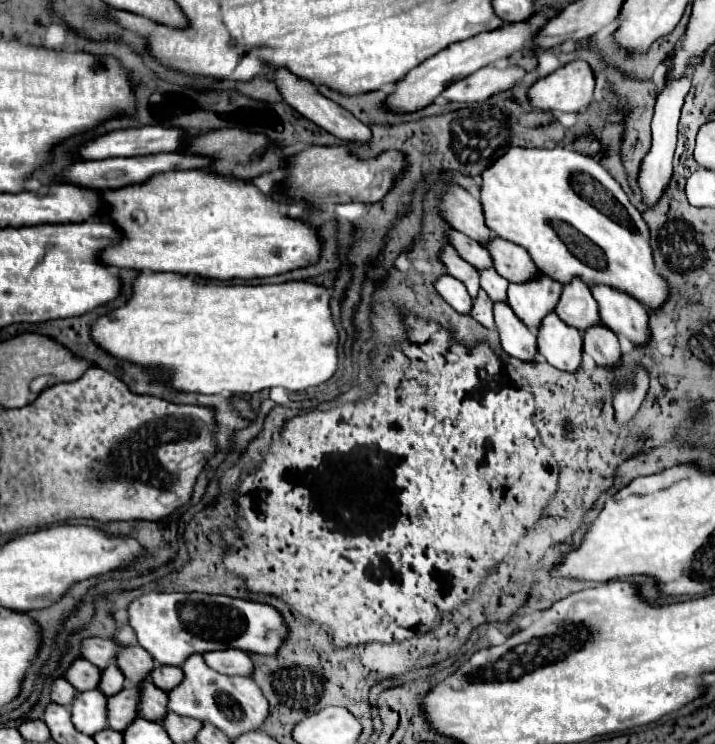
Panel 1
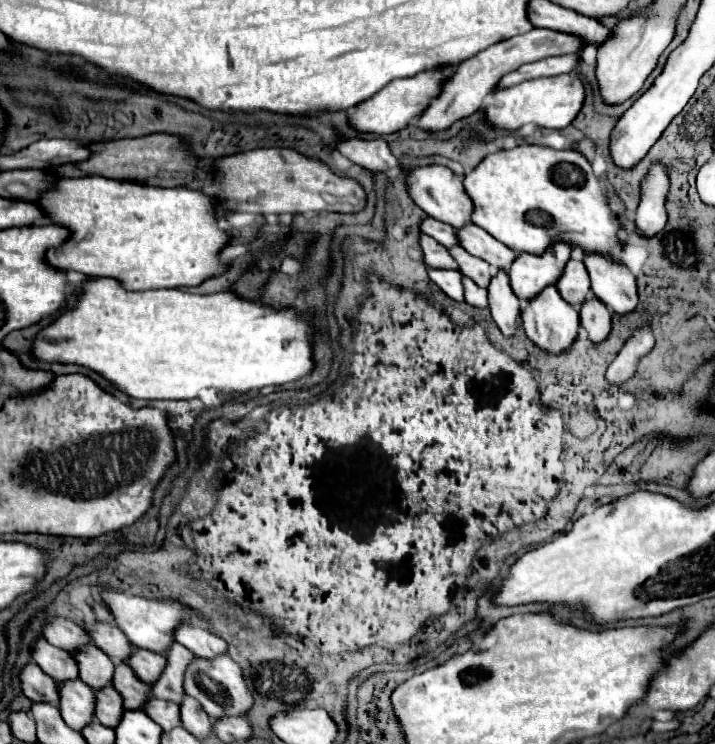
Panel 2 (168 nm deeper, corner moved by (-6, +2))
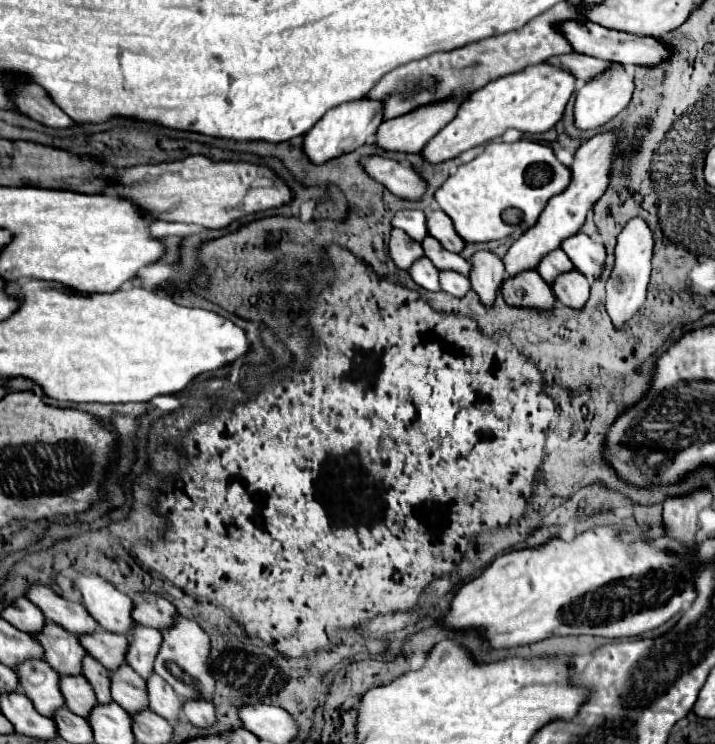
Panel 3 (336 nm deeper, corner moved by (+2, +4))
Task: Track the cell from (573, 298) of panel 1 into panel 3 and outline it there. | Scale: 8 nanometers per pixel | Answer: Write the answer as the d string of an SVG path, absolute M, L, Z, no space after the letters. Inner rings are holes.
M552 250L552 252L548 252L548 254L540 260L540 264L536 266L538 274L540 274L548 284L552 284L552 278L556 278L556 274L568 272L568 270L572 270L572 268L574 268L574 264L572 264L572 260L564 254L564 250Z

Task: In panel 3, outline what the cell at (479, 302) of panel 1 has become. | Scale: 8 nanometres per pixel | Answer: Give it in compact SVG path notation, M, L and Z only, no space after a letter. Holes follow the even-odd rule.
M440 270L440 288L452 296L466 296L468 290L470 290L470 282L464 274L460 272L454 272L454 270Z

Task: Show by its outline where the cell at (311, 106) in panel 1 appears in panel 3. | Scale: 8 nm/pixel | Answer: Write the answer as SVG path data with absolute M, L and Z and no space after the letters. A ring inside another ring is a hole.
M382 156L364 158L364 168L372 174L378 182L388 186L396 196L406 200L416 200L426 192L426 182L408 166L402 166L396 160L388 160Z

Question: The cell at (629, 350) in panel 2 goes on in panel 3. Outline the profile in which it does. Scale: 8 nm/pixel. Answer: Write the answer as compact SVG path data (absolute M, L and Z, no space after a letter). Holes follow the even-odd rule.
M642 218L630 220L618 236L618 244L616 244L616 252L614 252L614 268L606 282L606 312L612 318L616 328L624 326L624 322L628 322L646 300L652 246L654 246L652 232Z

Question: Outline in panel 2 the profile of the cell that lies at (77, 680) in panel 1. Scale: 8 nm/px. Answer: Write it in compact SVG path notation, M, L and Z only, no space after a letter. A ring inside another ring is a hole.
M38 640L32 652L32 660L56 682L68 682L78 678L78 664L70 652L64 652L46 640Z

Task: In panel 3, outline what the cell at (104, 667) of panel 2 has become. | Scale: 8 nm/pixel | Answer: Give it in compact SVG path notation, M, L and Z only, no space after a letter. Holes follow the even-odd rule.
M46 622L36 634L30 634L44 648L44 660L58 674L80 674L80 660L86 656L74 634L68 634L62 626Z

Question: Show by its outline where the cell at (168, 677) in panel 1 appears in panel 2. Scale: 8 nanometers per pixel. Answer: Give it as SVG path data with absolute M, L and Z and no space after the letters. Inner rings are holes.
M136 648L136 652L132 652L132 660L128 660L128 664L134 668L134 672L136 672L136 676L140 676L140 680L154 684L166 668L166 658L156 652L144 652L144 650Z

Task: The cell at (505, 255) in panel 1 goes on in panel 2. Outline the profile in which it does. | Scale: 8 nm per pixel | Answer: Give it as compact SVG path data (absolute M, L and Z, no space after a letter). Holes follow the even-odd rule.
M468 224L464 230L456 230L456 234L460 236L460 246L472 256L486 260L492 270L508 270L516 260L516 252L498 242L494 236L488 236L488 232L476 224Z

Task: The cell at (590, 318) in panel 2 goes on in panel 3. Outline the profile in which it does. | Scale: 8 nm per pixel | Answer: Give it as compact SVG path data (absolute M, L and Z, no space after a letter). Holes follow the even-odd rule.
M576 268L564 274L558 274L554 282L550 284L556 300L570 308L580 308L588 300L590 294L590 282L584 274L580 274Z

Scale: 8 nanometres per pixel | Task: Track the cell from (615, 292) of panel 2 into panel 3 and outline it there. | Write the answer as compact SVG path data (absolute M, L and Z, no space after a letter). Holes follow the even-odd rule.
M578 232L566 240L562 240L562 250L572 258L574 266L586 274L586 276L600 276L604 260L606 260L606 250L602 244L594 242L590 236L584 232Z

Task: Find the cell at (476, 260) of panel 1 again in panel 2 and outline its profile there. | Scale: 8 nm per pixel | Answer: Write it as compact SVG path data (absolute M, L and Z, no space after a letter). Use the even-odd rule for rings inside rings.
M426 218L424 220L424 226L422 226L422 232L432 236L434 240L438 240L440 244L444 244L446 248L454 248L454 246L460 246L460 240L458 240L458 234L452 226L448 224L442 224L434 218Z

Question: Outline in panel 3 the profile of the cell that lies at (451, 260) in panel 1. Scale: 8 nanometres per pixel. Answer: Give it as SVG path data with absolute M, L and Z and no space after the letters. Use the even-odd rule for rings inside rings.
M392 230L388 242L388 256L392 258L396 268L408 270L416 258L424 256L424 252L420 250L420 242L408 238L408 234L404 234L402 230Z

